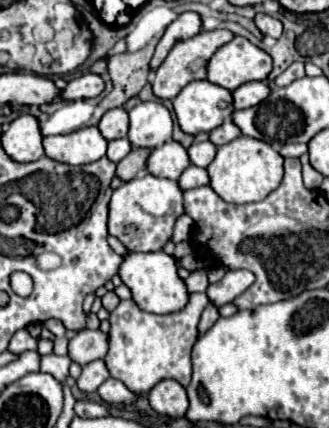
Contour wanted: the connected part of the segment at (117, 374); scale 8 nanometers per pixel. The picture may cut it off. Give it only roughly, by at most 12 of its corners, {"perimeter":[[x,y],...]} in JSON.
{"perimeter":[[208,296],[150,314],[110,312],[110,376],[136,394],[190,384],[190,352]]}

